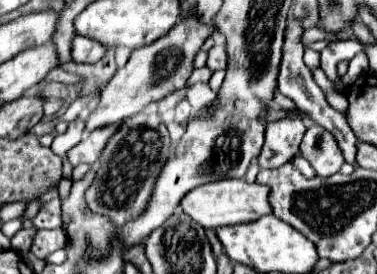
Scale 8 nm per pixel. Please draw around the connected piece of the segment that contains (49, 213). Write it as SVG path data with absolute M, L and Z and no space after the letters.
M52 198L46 202L40 212L32 218L34 226L58 226L60 228L60 198Z

